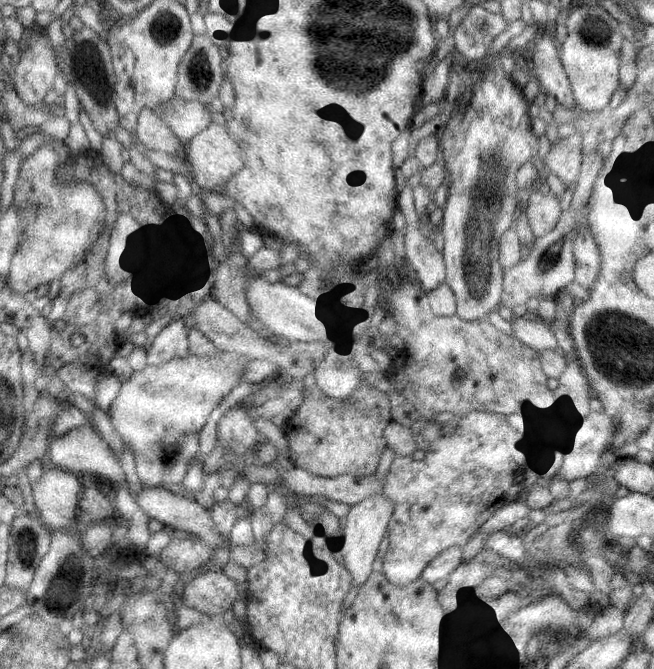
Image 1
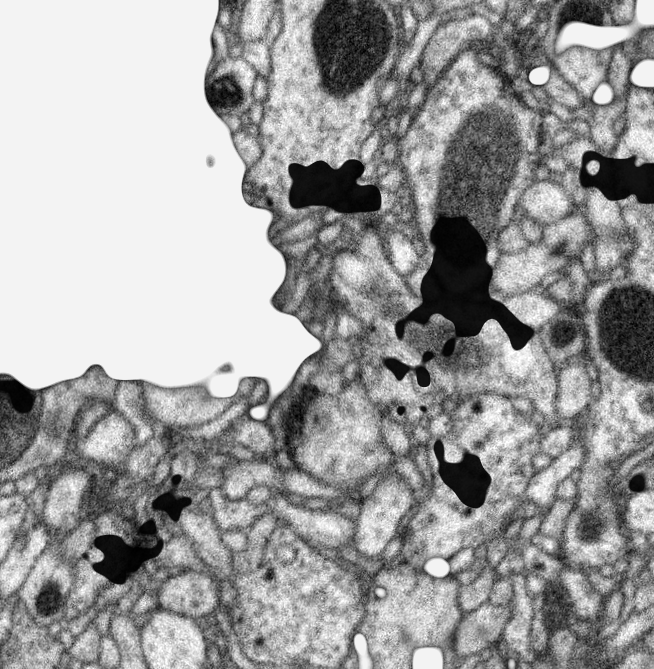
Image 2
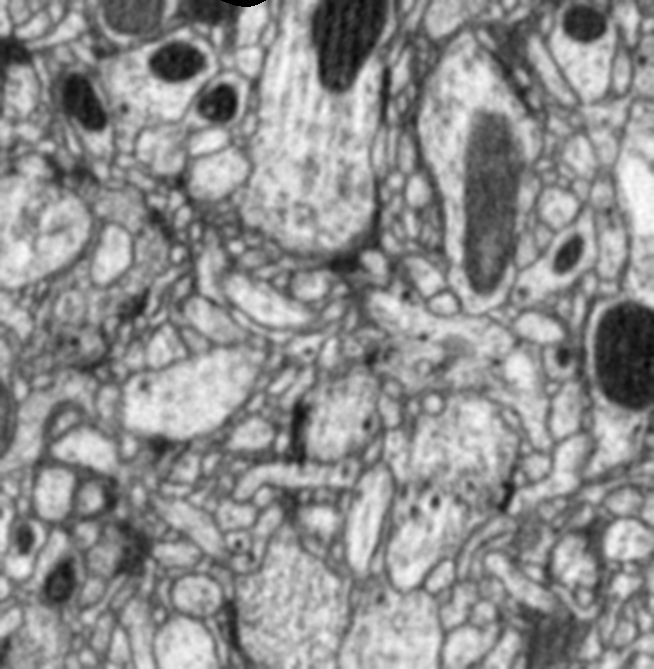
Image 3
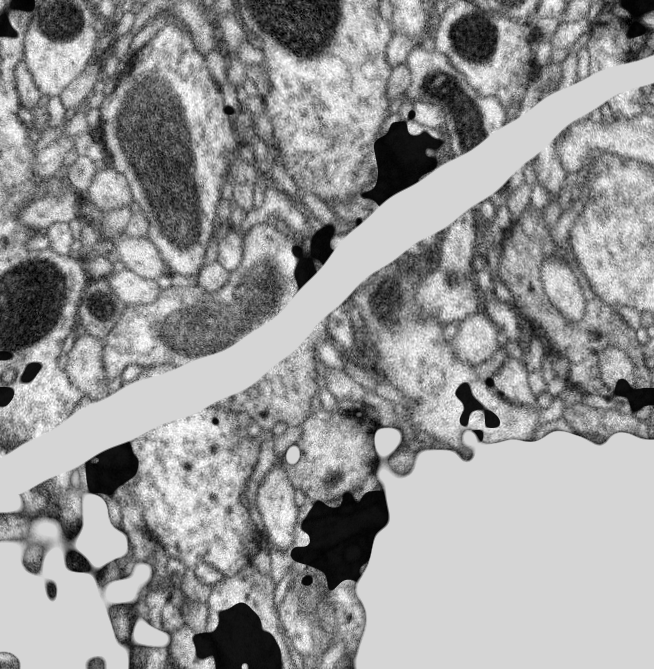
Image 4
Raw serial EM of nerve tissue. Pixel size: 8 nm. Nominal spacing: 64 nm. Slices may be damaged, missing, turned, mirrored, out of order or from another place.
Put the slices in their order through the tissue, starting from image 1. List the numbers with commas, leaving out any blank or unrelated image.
1, 3, 2, 4

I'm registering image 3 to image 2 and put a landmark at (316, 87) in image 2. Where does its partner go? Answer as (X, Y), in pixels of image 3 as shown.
(314, 81)

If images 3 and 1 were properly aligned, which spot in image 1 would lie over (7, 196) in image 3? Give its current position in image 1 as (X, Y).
(25, 186)

